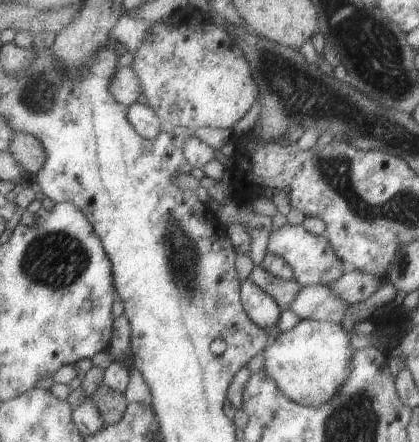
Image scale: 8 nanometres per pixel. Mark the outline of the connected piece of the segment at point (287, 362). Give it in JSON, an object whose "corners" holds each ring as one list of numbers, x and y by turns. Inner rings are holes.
{"corners":[[302,319,294,330,270,341,263,351,264,368,274,378,284,394,302,406,324,406,343,389,352,376,352,358,356,349,350,344,351,335,343,324,316,319]]}

